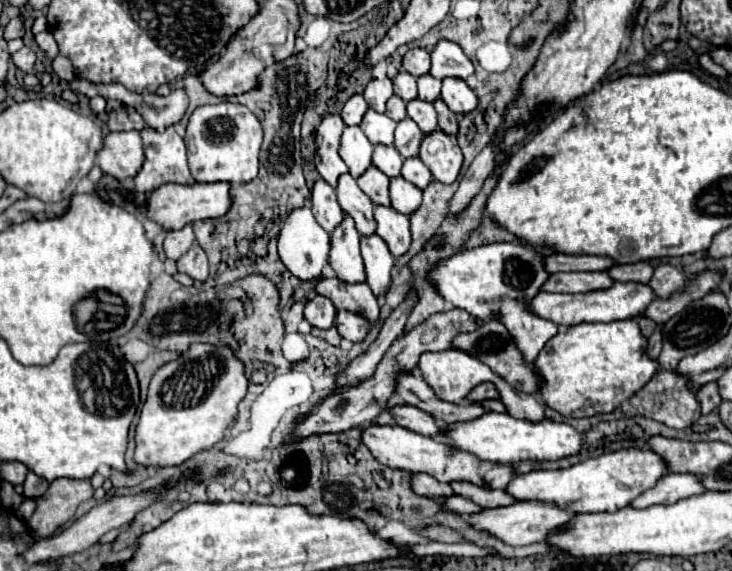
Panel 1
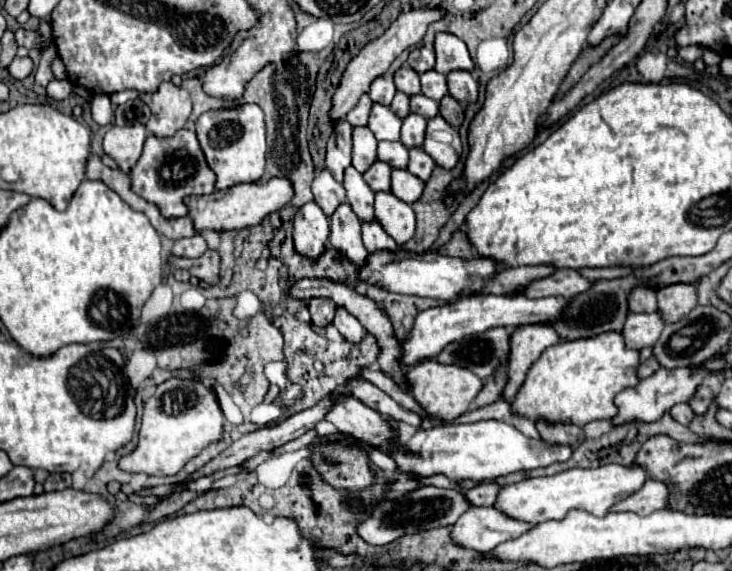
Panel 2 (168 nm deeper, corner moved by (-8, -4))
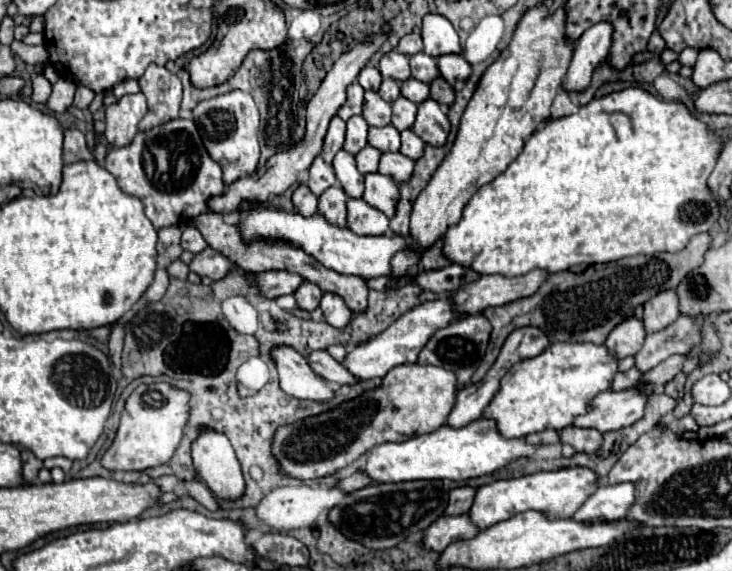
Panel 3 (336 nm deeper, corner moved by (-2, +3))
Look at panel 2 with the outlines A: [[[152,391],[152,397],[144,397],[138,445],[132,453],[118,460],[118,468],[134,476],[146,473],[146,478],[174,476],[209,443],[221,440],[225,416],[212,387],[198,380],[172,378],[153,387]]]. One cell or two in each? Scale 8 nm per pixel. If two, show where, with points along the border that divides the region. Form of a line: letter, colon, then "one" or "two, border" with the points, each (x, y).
A: one

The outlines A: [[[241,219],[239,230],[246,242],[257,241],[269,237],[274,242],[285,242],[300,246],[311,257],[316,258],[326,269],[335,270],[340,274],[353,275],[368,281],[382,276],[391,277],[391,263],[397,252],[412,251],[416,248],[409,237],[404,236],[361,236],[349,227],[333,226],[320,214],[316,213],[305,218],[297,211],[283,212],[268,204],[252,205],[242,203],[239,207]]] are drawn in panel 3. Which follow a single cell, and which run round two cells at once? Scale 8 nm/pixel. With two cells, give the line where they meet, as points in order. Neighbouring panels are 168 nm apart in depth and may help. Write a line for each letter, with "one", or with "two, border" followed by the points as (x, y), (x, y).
A: one

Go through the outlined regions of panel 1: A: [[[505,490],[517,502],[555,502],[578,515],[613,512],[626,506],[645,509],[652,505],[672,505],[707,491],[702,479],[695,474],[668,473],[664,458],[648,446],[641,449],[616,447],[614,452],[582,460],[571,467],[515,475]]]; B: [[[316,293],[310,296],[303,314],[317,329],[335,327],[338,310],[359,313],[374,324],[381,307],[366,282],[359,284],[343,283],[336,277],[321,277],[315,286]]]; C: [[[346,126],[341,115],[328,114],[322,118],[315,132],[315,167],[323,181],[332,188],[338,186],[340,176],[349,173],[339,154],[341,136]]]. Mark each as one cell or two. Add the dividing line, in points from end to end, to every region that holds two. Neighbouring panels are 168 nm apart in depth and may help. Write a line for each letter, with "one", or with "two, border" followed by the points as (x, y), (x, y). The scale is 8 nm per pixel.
A: two, border (668, 473), (653, 486), (642, 492), (631, 505)
B: two, border (316, 293), (325, 295), (337, 310)
C: one

